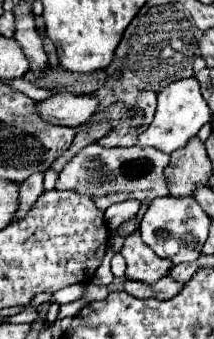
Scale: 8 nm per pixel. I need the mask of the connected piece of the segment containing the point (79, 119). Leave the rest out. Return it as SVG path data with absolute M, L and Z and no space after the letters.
M69 92L53 94L51 98L37 102L35 112L41 120L59 126L81 126L89 122L91 114L97 110L99 100L93 96L75 96Z

